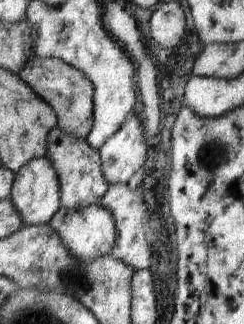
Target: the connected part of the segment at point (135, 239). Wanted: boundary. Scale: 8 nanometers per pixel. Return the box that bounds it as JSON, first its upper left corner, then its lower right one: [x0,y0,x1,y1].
[100,184,150,272]

